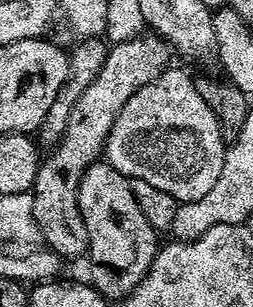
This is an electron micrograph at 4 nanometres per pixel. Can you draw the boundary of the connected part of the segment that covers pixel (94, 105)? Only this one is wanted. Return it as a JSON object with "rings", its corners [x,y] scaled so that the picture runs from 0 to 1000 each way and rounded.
{"rings":[[[577,107],[549,124],[447,143],[423,163],[419,192],[395,212],[395,238],[379,238],[372,261],[344,277],[324,313],[285,342],[285,368],[269,368],[269,394],[245,450],[209,469],[202,492],[213,495],[186,518],[178,508],[154,528],[150,560],[134,580],[126,612],[134,642],[126,694],[142,707],[142,733],[150,736],[162,788],[194,814],[217,818],[249,847],[308,844],[320,831],[328,840],[356,811],[348,798],[348,746],[332,746],[332,720],[316,707],[316,681],[308,678],[316,577],[340,560],[344,544],[391,528],[419,476],[427,433],[443,420],[474,355],[506,329],[506,316],[522,316],[522,303],[538,303],[538,290],[585,277],[621,244],[640,241],[648,221],[668,208],[656,202],[668,199],[672,179],[680,182],[672,143],[605,107]]]}

